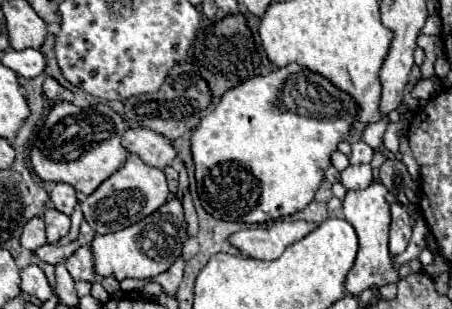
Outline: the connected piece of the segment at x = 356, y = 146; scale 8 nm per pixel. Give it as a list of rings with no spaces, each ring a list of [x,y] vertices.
[[[362,140],[352,143],[351,150],[350,164],[364,164],[372,160],[372,148]]]

